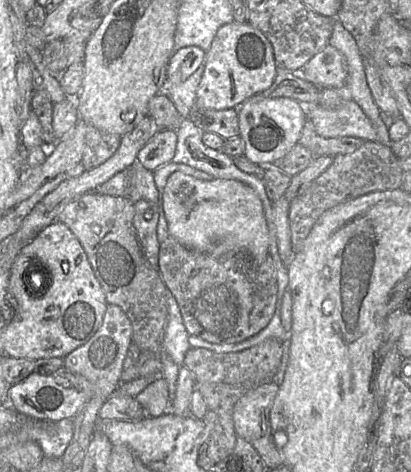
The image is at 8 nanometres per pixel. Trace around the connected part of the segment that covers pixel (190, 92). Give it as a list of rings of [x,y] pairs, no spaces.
[[[205,62],[184,82],[178,85],[170,84],[167,79],[160,91],[166,94],[175,105],[177,111],[183,118],[187,118],[190,109],[197,97],[197,90],[205,69]]]

